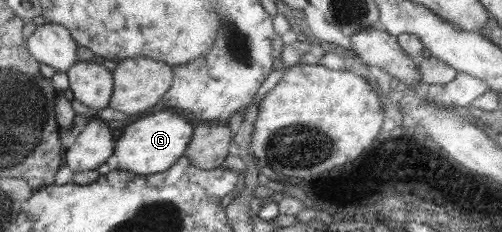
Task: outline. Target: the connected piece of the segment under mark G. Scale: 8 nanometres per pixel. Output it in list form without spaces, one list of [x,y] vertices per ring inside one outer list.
[[[155,112],[147,118],[128,124],[115,141],[112,155],[115,155],[119,169],[138,175],[162,173],[174,165],[179,157],[184,156],[192,134],[194,128],[183,116],[175,112]]]

